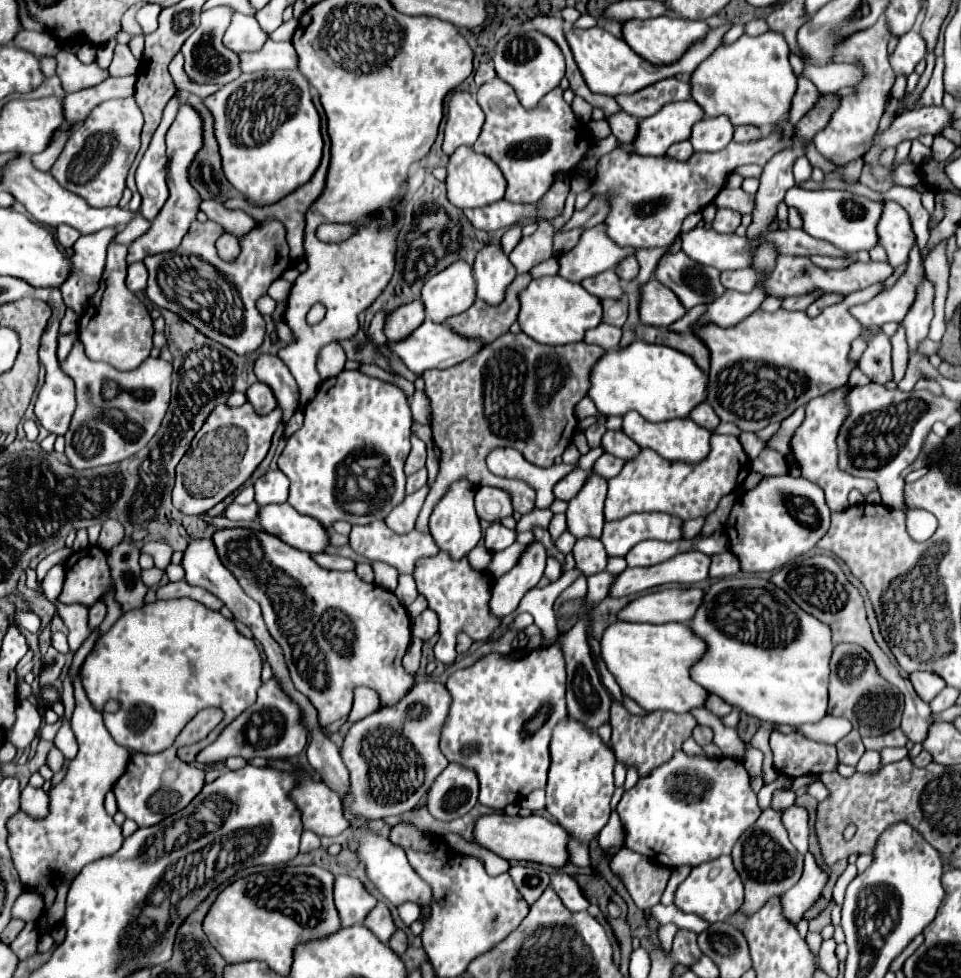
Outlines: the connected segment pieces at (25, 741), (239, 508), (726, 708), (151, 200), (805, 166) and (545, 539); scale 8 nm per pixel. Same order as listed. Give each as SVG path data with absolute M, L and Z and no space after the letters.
M19 701L17 703L17 721L7 731L7 741L15 743L17 749L25 749L25 745L31 745L31 741L37 737L41 721L43 717L39 715L37 707L31 705L31 701Z
M231 503L227 509L225 509L225 517L231 519L231 521L253 521L257 517L257 503L251 503L251 505L237 505L237 503Z
M711 695L709 699L707 699L707 705L705 705L705 709L709 709L713 715L717 715L717 717L721 717L721 715L727 715L733 707L731 705L727 705L723 699L719 699L717 695Z
M173 97L163 113L163 119L157 127L157 131L153 133L151 145L145 151L137 171L135 171L135 179L137 179L137 189L143 197L141 203L141 215L145 219L155 219L155 215L161 211L163 203L167 201L169 189L167 189L167 157L165 157L165 133L169 129L169 125L173 123L175 115L177 115L179 103L177 97Z
M799 157L793 163L793 173L795 173L795 181L801 183L811 178L812 167L806 157Z
M536 527L532 530L535 540L541 542L547 549L548 556L555 557L561 565L564 564L565 556L554 546L551 535L547 529Z

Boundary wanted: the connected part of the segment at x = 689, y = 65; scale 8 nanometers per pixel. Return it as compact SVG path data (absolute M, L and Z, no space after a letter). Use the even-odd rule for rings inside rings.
M721 25L721 27L713 27L709 29L709 35L705 35L703 39L699 39L697 43L693 43L689 47L689 51L685 51L685 57L671 63L671 65L651 65L649 61L641 59L635 51L629 49L629 45L623 39L613 37L611 33L607 33L601 27L591 27L591 29L577 29L577 27L567 27L565 29L565 39L573 51L575 63L587 83L587 87L593 93L605 93L605 95L619 95L619 93L635 93L655 81L661 81L665 77L675 77L679 73L689 75L703 59L707 59L711 55L711 51L715 51L721 41L723 35L731 29L731 25Z

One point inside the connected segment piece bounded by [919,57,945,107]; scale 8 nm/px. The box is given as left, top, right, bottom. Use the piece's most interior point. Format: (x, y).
(933, 95)

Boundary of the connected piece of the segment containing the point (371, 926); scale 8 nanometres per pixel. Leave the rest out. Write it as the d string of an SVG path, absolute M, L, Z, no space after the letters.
M377 903L377 905L369 911L367 919L363 919L363 923L365 923L367 929L369 929L371 933L375 933L383 943L387 943L389 937L393 935L393 931L395 931L391 913L389 913L389 909L387 909L385 903Z

